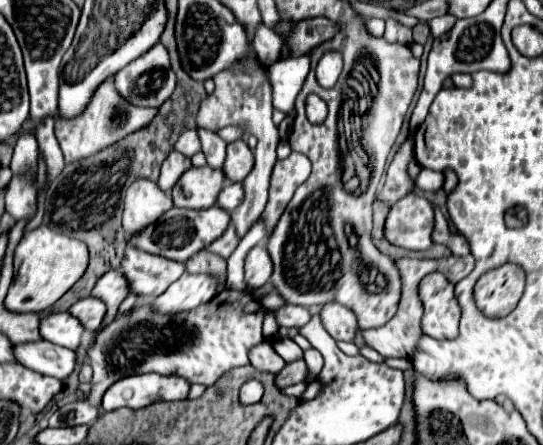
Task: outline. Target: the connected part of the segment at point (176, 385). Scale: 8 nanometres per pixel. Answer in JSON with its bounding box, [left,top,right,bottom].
[102,374,188,412]

